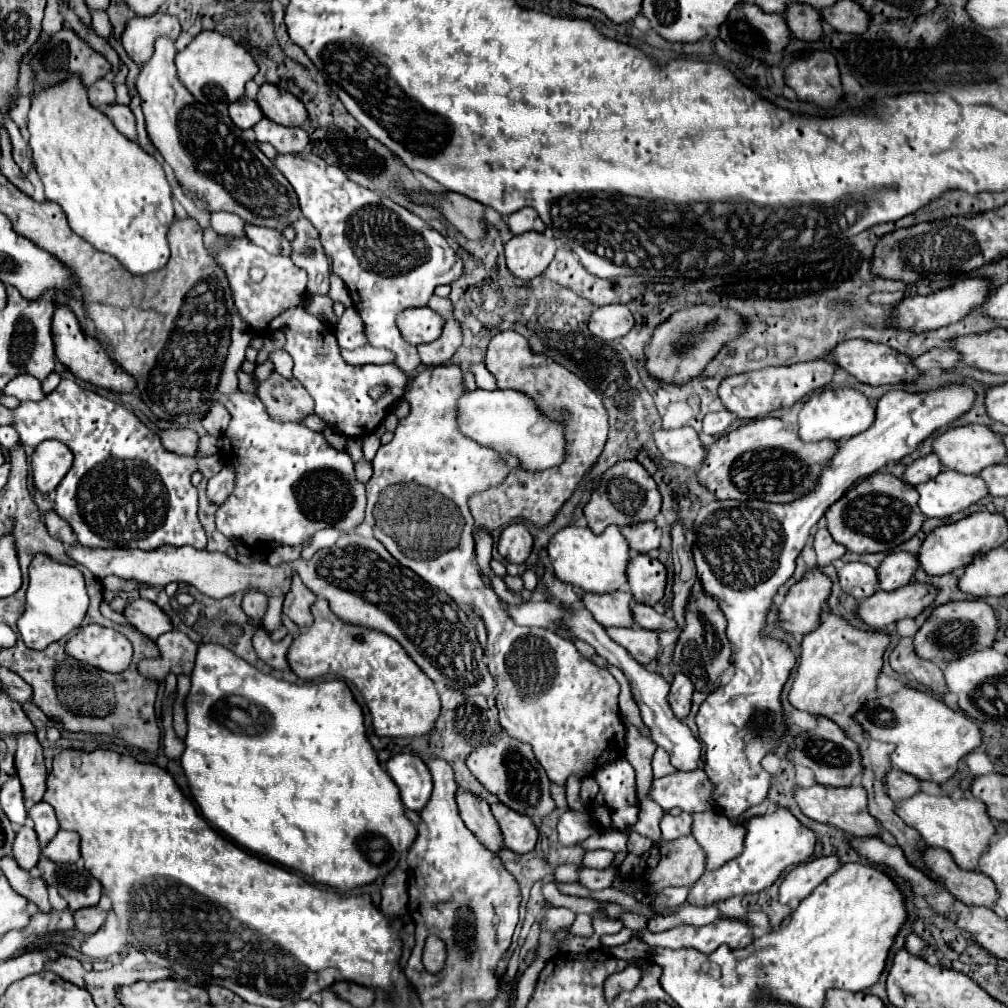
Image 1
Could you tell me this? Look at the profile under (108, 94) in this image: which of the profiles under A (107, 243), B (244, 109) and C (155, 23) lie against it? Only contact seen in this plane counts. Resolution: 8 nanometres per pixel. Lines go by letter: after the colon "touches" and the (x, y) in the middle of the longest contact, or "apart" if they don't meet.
A: touches (89, 101)
B: apart
C: apart

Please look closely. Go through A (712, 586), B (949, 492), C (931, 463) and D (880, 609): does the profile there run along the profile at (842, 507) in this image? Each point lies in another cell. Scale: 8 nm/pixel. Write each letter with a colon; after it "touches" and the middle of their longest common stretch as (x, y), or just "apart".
A: touches (850, 488)
B: touches (918, 504)
C: touches (907, 483)
D: apart

